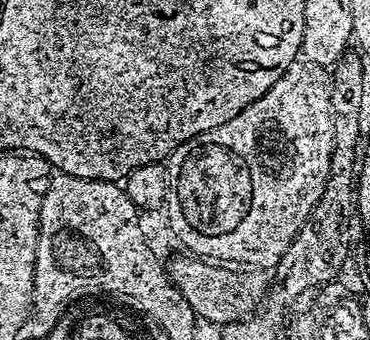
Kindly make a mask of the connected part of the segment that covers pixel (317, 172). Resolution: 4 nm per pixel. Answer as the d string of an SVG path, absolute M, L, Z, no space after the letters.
M298 59L291 63L291 67L287 67L287 71L283 71L283 75L276 83L270 87L266 93L259 99L255 99L255 103L251 103L243 111L239 111L239 115L235 115L235 119L227 119L227 123L223 123L223 127L215 127L211 131L203 131L203 135L195 135L191 139L187 139L182 145L177 146L177 150L167 158L167 176L169 179L169 192L167 194L167 210L169 209L169 225L173 228L173 233L186 245L190 254L196 255L201 259L208 259L213 263L232 263L237 267L252 267L257 271L272 270L283 257L283 253L287 251L287 247L291 246L292 240L299 235L300 228L307 223L308 216L311 215L312 209L319 203L319 197L323 195L323 187L327 183L327 175L329 174L329 164L331 163L331 151L333 150L333 136L331 135L331 83L333 82L330 70L323 65L316 65L304 59Z

